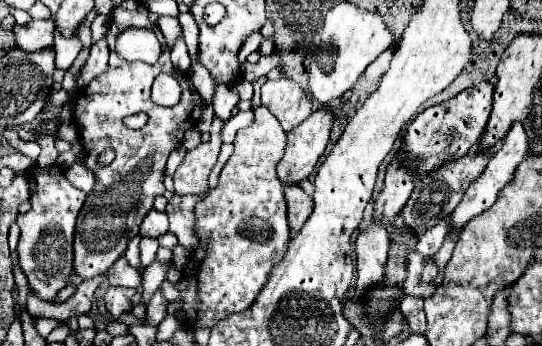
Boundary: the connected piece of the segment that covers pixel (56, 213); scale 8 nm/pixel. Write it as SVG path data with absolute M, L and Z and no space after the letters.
M48 166L48 168L30 168L28 170L28 180L30 180L30 202L32 208L24 214L18 216L16 224L20 226L20 242L18 242L18 262L22 272L28 276L30 282L30 290L40 298L40 300L54 300L56 294L70 282L72 272L72 258L74 258L74 226L76 226L76 218L78 212L84 204L86 194L78 188L74 188L66 176L64 176L64 168L58 166Z

